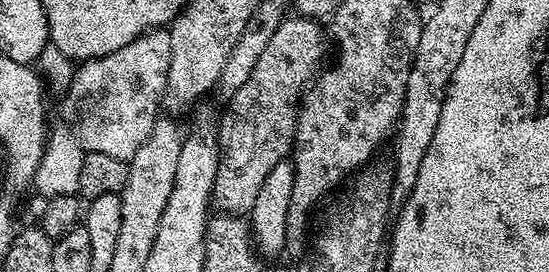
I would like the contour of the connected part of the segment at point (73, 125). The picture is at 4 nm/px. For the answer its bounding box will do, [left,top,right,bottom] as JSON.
[62,30,171,161]

